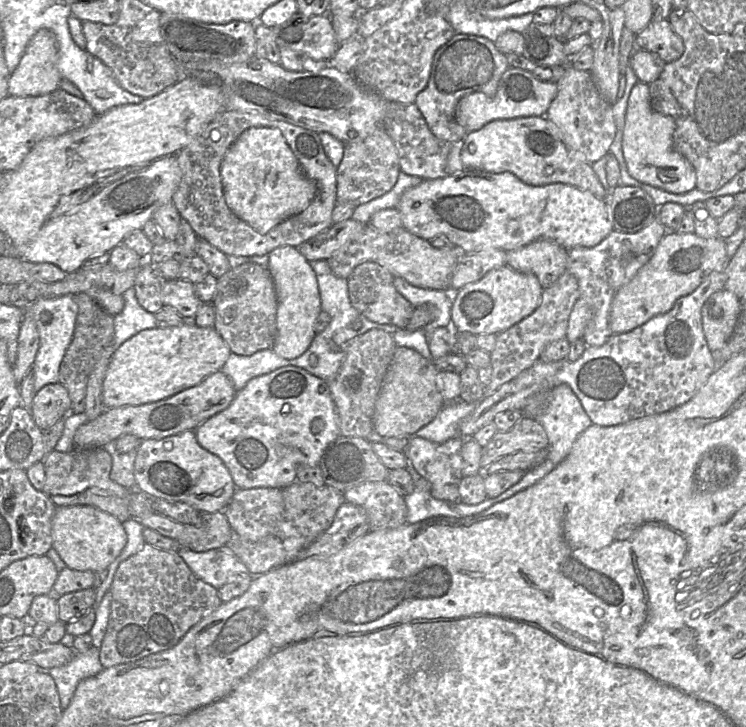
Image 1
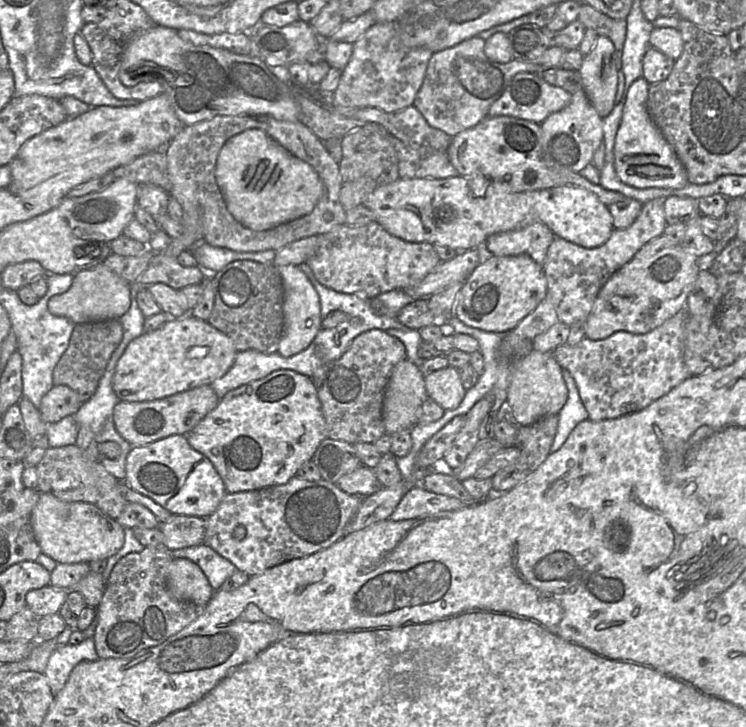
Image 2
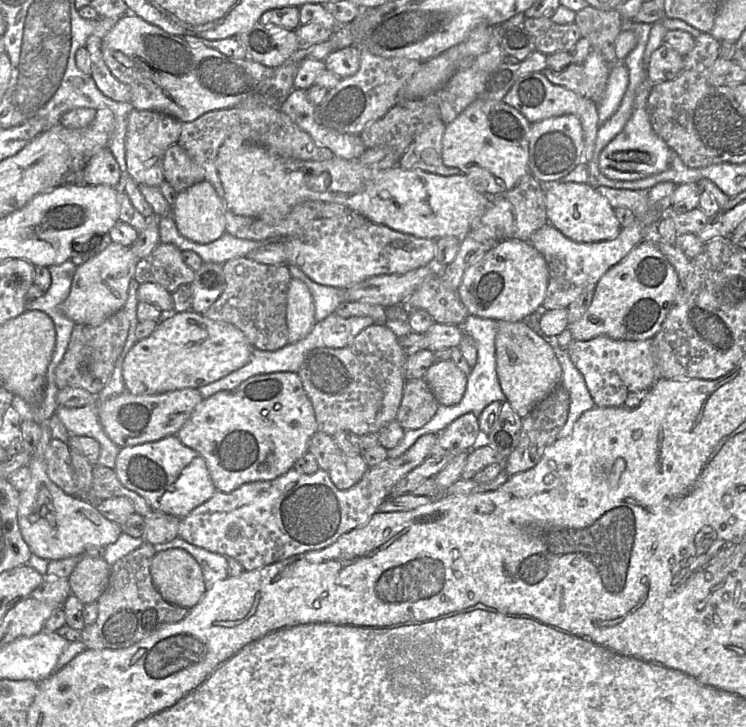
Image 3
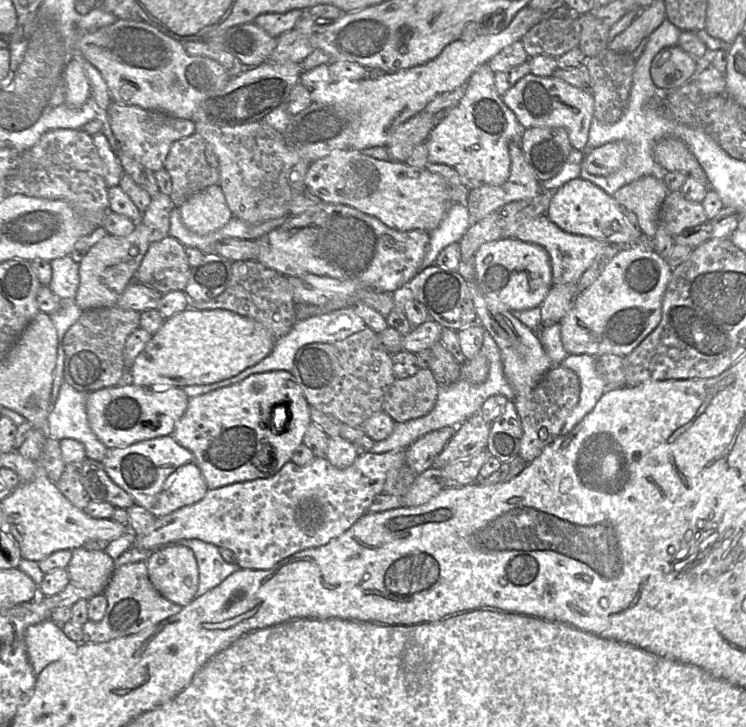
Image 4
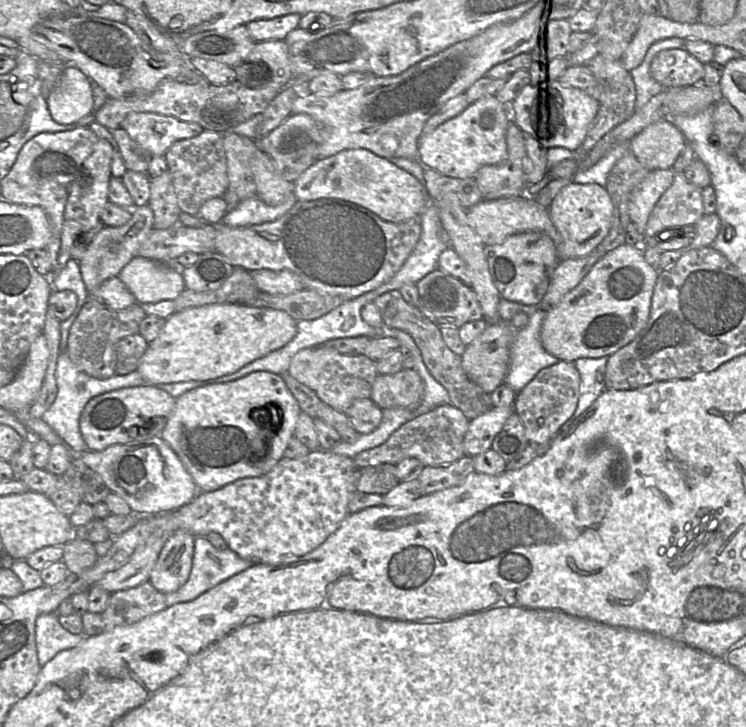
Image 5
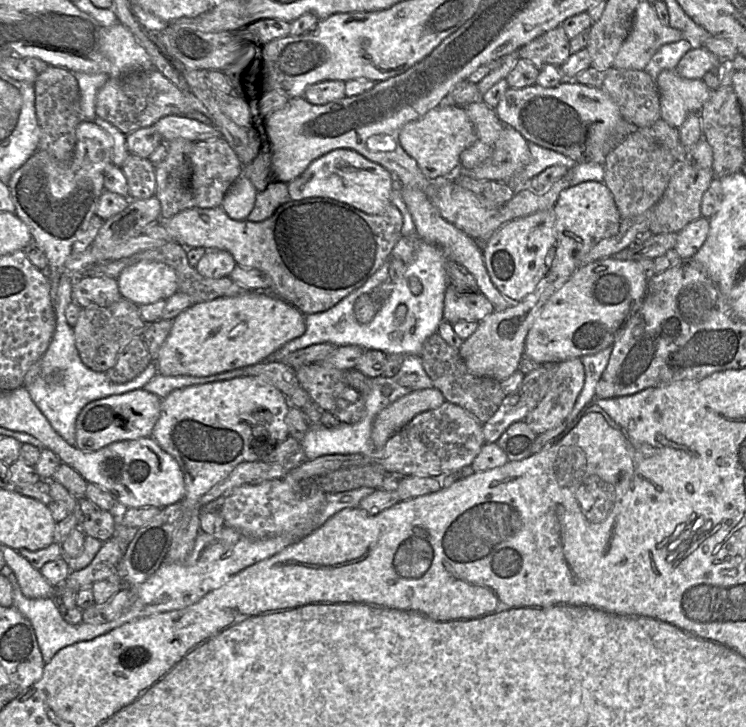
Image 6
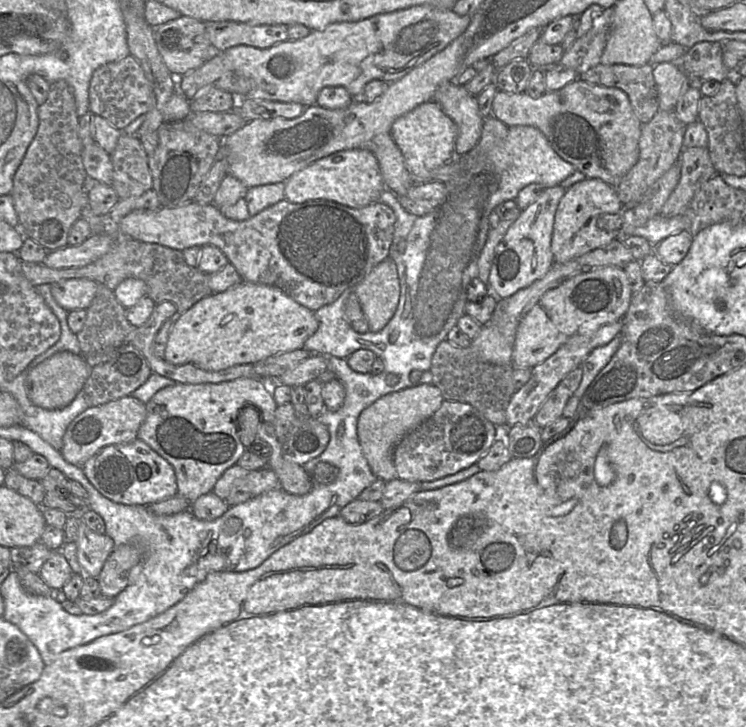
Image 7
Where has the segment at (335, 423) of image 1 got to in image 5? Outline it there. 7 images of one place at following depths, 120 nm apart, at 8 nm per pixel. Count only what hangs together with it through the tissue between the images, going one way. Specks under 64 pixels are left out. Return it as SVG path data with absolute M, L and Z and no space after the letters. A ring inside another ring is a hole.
M256 371L256 372L249 373L233 381L219 383L219 384L212 384L212 385L207 385L207 386L192 389L190 391L185 392L178 398L176 398L174 410L169 416L169 419L166 423L165 428L161 432L161 437L177 454L177 456L183 463L186 470L192 476L195 484L198 487L198 490L214 491L219 488L222 488L226 484L229 484L241 478L259 477L267 474L283 458L285 448L287 447L287 444L290 441L290 439L294 436L294 432L295 432L295 428L296 428L296 424L297 424L297 420L300 412L301 412L301 409L297 400L288 389L281 375L268 372L268 371ZM281 412L283 415L282 423L284 427L281 429L281 432L279 433L279 435L278 433L273 435L272 433L269 433L269 430L271 430L270 429L271 427L269 426L269 416L272 418L272 420L280 421Z

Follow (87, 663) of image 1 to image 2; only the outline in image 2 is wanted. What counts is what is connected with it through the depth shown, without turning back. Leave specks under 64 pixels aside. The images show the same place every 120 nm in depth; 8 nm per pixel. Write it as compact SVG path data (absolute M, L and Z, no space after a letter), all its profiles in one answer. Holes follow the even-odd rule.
M85 638L78 645L57 646L51 654L44 675L53 696L64 688L73 668L81 661L95 661L99 659L93 638Z

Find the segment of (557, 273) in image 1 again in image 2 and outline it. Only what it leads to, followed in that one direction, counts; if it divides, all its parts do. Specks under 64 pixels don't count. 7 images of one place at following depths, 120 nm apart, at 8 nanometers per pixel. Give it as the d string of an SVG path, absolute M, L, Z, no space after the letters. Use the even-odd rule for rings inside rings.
M535 222L514 230L490 235L485 248L497 257L529 255L543 267L547 250L556 236L543 223Z

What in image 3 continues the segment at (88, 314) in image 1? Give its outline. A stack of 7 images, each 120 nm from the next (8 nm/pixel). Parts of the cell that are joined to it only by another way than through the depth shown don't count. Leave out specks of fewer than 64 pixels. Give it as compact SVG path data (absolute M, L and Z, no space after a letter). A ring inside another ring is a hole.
M121 309L98 326L76 325L61 363L55 372L55 382L60 389L83 388L98 395L109 382L129 333L130 320Z

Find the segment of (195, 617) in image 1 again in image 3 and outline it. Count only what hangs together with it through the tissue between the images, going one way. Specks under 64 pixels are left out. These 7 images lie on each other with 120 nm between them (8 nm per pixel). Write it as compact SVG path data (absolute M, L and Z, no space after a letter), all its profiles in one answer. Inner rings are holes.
M145 542L111 566L108 586L97 601L97 619L81 631L82 642L87 649L121 649L132 646L164 625L181 621L189 613L188 608L165 601L153 584L151 564L156 553L154 545Z

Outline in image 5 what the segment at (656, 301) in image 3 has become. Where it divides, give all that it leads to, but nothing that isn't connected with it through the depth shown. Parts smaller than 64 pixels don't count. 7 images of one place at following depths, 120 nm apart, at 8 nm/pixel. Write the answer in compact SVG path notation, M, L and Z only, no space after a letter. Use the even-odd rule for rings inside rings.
M622 245L609 252L557 306L545 312L540 331L542 346L561 361L609 357L646 325L658 275L659 269L646 262L640 247Z

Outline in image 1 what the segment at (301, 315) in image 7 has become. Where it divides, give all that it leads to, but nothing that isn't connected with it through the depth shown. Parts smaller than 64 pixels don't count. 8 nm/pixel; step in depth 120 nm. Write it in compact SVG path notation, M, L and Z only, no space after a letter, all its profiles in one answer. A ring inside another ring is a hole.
M192 321L141 330L113 354L103 381L104 409L138 406L171 397L221 370L230 353L228 344L214 327L199 327Z

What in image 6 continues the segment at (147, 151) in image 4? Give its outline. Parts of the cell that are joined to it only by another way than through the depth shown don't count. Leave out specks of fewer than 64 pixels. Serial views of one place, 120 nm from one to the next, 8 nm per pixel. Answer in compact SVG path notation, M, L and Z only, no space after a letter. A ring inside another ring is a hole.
M181 115L162 117L154 124L154 127L161 135L164 143L169 143L175 139L198 142L220 136L214 127Z

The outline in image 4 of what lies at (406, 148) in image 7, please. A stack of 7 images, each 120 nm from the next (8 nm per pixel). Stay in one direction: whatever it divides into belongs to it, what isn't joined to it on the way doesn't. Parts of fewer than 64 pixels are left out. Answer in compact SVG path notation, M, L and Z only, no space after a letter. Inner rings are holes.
M488 63L479 66L466 84L466 92L458 106L431 130L426 144L429 161L452 167L458 173L461 182L469 189L484 185L498 186L507 181L510 175L511 160L509 145L521 143L526 129L519 123L514 112L503 102L495 86L495 72Z

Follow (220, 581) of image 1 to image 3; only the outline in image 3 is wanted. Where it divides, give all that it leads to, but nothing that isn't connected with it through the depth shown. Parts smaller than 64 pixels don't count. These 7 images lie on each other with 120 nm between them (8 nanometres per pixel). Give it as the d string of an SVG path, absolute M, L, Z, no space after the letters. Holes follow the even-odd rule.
M180 537L166 543L156 544L154 548L157 553L173 548L184 549L190 553L201 566L206 590L210 590L216 582L229 577L228 560L224 555L210 552Z

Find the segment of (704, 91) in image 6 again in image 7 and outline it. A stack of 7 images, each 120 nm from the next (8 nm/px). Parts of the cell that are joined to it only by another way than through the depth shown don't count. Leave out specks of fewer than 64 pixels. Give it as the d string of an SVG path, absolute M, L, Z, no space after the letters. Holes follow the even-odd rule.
M670 62L654 66L653 76L657 86L659 109L674 111L678 100L692 83L691 76L679 63Z

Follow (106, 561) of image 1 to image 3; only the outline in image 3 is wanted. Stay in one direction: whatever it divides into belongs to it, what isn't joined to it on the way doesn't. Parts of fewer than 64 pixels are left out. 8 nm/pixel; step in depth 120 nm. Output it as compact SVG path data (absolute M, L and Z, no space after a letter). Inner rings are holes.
M42 422L40 426L42 434L28 465L31 480L27 488L20 491L18 506L20 532L32 554L48 561L60 560L82 556L91 547L115 543L122 533L120 525L103 516L95 504L66 494L49 478L45 456L53 438L48 422Z

